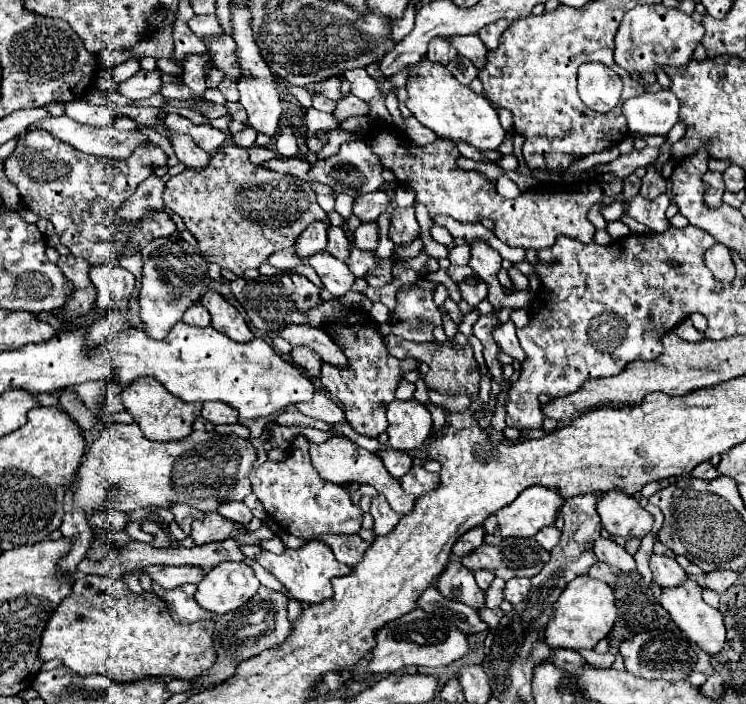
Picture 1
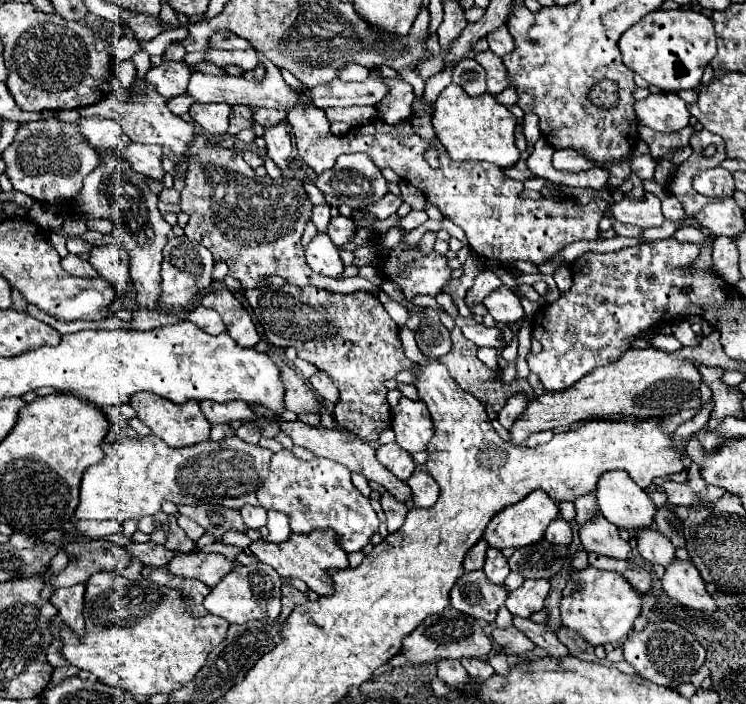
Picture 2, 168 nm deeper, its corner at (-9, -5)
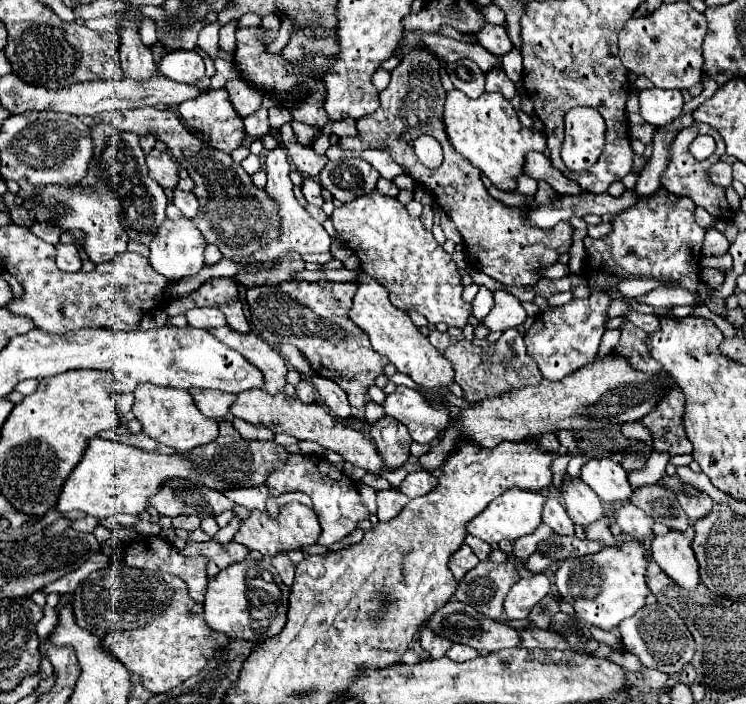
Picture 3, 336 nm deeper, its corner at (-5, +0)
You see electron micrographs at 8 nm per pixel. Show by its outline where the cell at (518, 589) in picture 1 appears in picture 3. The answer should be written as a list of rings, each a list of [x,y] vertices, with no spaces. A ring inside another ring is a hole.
[[[545,574],[521,578],[505,598],[505,614],[509,618],[527,618],[531,608],[541,602],[549,594],[549,590],[551,584]]]

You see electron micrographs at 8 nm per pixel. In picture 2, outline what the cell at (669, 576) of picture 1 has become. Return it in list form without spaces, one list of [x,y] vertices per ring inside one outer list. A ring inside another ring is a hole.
[[[639,529],[637,531],[637,551],[651,565],[669,565],[675,559],[675,547],[657,533],[657,529]]]

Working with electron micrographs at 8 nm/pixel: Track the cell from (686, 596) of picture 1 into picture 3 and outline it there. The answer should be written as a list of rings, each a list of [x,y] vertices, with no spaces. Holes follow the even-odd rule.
[[[669,532],[667,536],[655,536],[651,542],[653,560],[659,568],[681,588],[693,592],[699,586],[699,568],[691,542],[681,532]]]

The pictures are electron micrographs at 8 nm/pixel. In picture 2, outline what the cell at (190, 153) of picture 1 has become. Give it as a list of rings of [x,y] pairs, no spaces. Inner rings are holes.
[[[135,79],[135,83],[131,85],[131,91],[129,91],[127,97],[129,97],[129,101],[125,101],[125,95],[113,93],[113,95],[101,99],[95,105],[79,109],[79,113],[81,113],[81,117],[99,115],[99,117],[113,119],[125,129],[125,133],[131,137],[133,143],[169,147],[177,157],[183,157],[183,153],[185,153],[185,149],[191,141],[191,135],[193,135],[193,125],[183,121],[181,117],[173,115],[167,107],[165,97],[161,97],[157,93],[157,89],[149,89],[149,85],[145,85],[145,79]]]

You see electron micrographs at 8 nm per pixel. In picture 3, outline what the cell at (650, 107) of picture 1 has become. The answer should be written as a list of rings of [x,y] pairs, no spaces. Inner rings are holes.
[[[641,90],[639,92],[639,114],[653,126],[671,124],[683,110],[683,96],[679,90]]]

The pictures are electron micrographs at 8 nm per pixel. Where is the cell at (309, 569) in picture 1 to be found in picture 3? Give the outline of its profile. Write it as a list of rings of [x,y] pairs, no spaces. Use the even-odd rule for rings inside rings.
[[[287,504],[281,508],[279,516],[271,520],[267,512],[251,512],[251,516],[239,526],[239,532],[233,536],[235,542],[245,544],[249,550],[261,552],[265,558],[273,558],[281,552],[291,552],[291,550],[305,550],[311,544],[317,544],[321,536],[321,524],[317,520],[317,514],[313,508],[303,506],[303,504]]]

